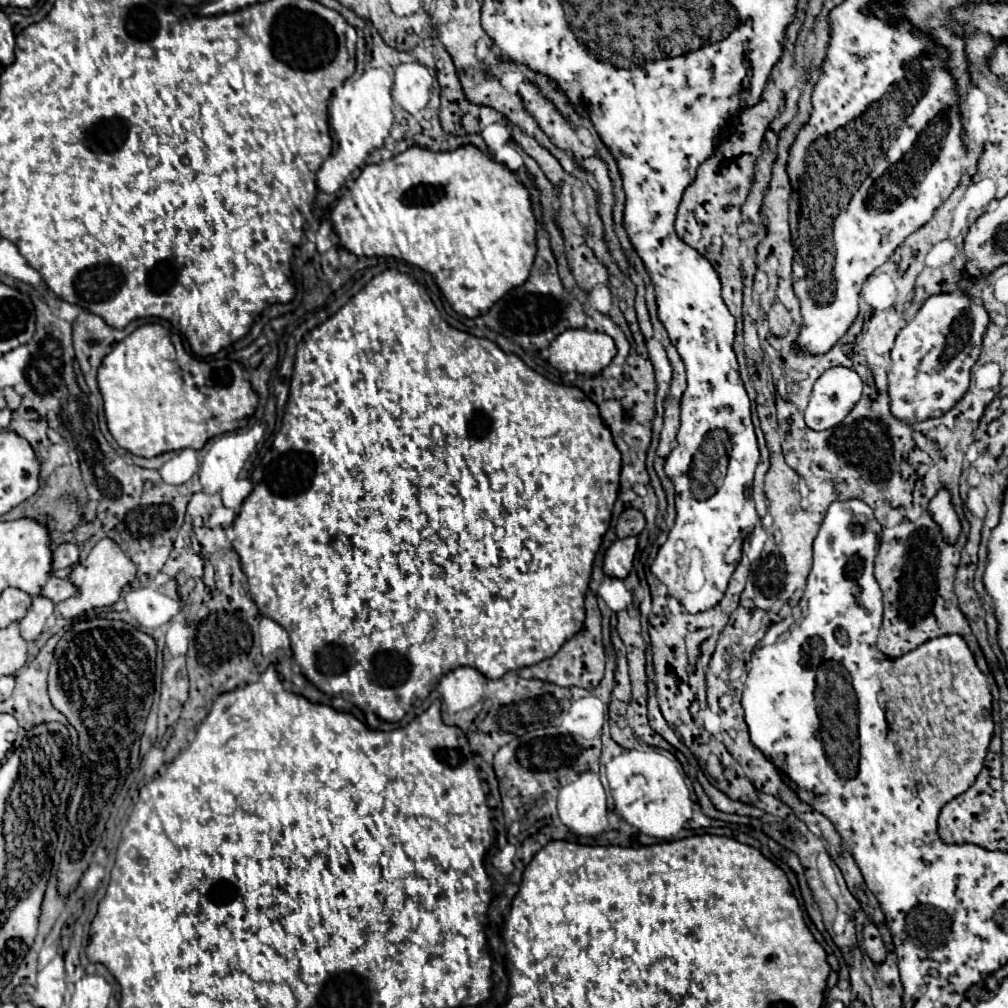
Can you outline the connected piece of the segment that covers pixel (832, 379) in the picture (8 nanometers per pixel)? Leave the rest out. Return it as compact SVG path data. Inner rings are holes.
M847 367L827 369L813 387L809 405L805 409L805 423L813 431L825 431L839 425L861 397L863 381ZM843 383L843 385L831 385Z

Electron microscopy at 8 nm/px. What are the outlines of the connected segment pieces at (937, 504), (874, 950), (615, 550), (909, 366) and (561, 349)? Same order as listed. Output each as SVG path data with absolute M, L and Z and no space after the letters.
M941 489L929 503L929 511L933 515L933 519L939 523L941 531L943 531L943 537L947 543L955 543L959 531L961 531L961 523L959 523L959 517L957 513L953 511L953 505L951 505L951 495L947 489Z
M873 923L865 925L865 929L863 929L863 949L871 957L873 963L883 963L885 961L887 949L885 949L885 945L881 941L881 935L879 935L879 931Z
M637 537L629 539L617 539L607 551L605 551L605 563L603 571L609 577L625 579L633 567L633 555L637 551Z
M941 293L929 297L917 315L899 331L895 347L891 349L889 369L889 409L895 419L905 423L919 423L929 417L939 417L949 411L967 391L969 373L981 353L981 339L989 325L989 315L981 303L961 293Z
M569 329L557 335L549 345L549 363L561 373L575 371L579 375L599 375L615 357L617 349L609 335L587 331L587 329Z

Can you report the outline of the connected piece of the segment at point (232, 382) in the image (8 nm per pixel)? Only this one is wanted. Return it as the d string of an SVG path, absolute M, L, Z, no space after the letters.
M159 323L141 325L129 337L125 337L103 359L97 373L97 381L103 395L103 409L109 433L113 435L119 447L137 457L155 457L185 447L201 449L215 435L247 427L249 417L257 409L257 395L251 389L251 383L243 377L243 369L237 361L195 361L185 351L181 337Z

